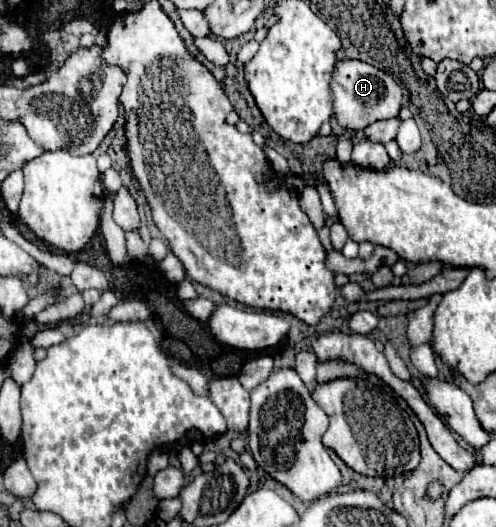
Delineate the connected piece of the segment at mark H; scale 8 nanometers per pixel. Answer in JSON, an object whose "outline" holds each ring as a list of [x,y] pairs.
{"outline":[[[338,61],[334,79],[332,79],[332,93],[334,93],[334,113],[342,127],[346,129],[366,129],[370,123],[378,119],[392,119],[398,117],[402,107],[402,89],[398,83],[386,75],[384,71],[364,63],[364,61]]]}

